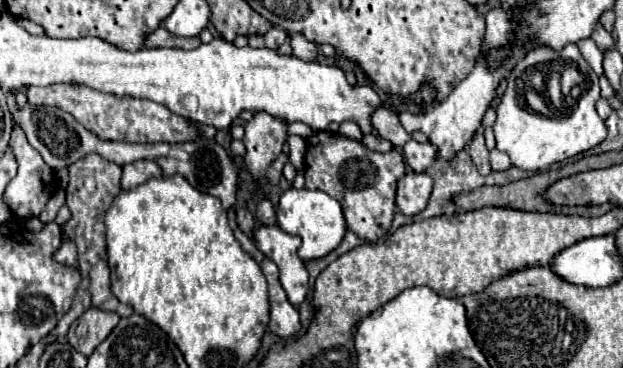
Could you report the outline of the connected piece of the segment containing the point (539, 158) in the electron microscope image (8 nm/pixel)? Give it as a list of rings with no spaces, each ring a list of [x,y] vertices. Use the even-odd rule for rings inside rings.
[[[570,43],[562,51],[552,51],[548,47],[540,47],[538,51],[532,49],[508,73],[506,81],[508,81],[508,87],[502,95],[500,105],[496,107],[496,123],[492,129],[494,129],[494,137],[496,137],[496,149],[508,153],[514,167],[520,167],[524,171],[548,169],[550,165],[560,163],[568,157],[574,157],[582,151],[588,151],[588,149],[596,147],[600,141],[604,141],[606,125],[594,109],[596,101],[600,99],[598,75],[588,66],[578,45]],[[558,59],[577,63],[580,75],[584,77],[584,87],[580,87],[578,93],[562,95],[562,105],[550,107],[550,113],[538,113],[526,101],[526,89],[524,89],[526,83],[524,83],[522,75],[530,67],[530,61],[558,61]]]

